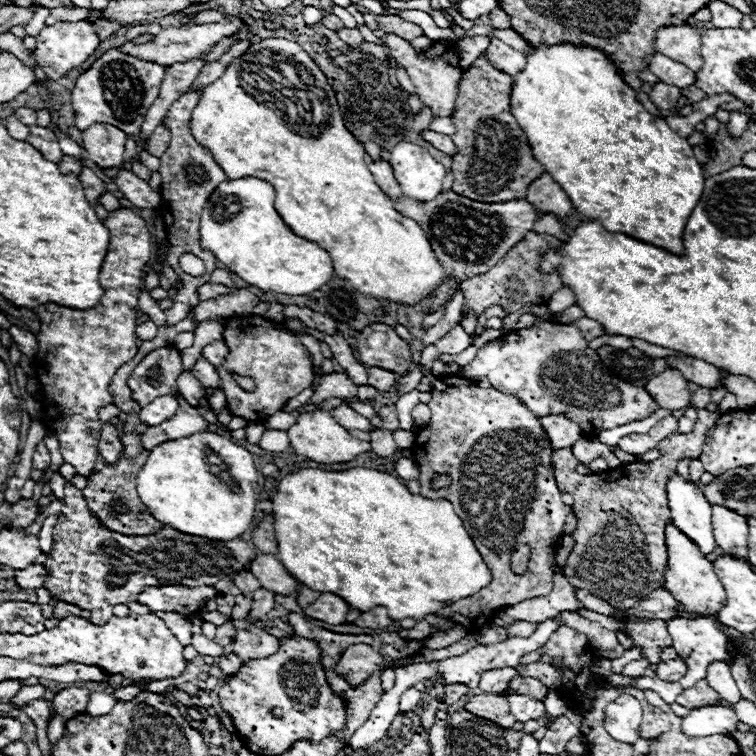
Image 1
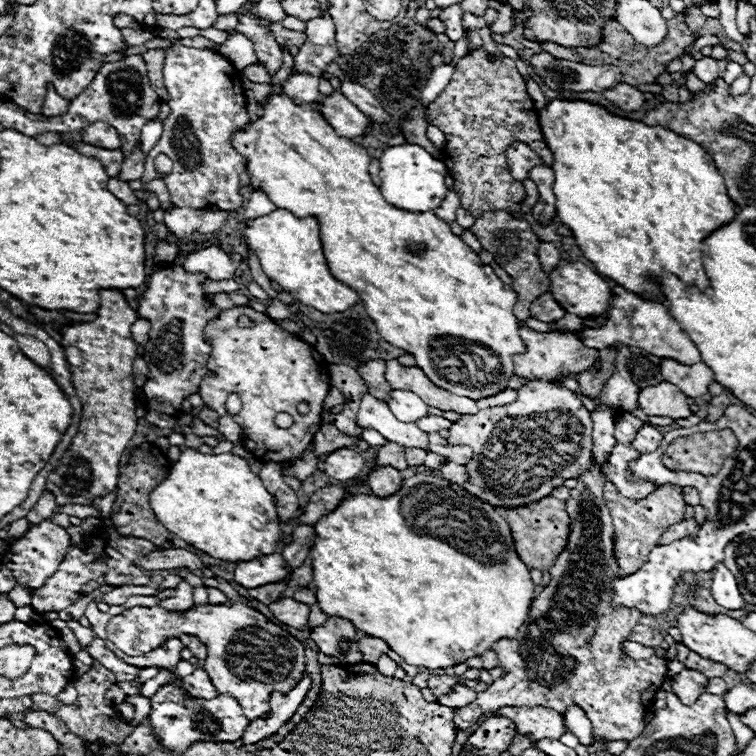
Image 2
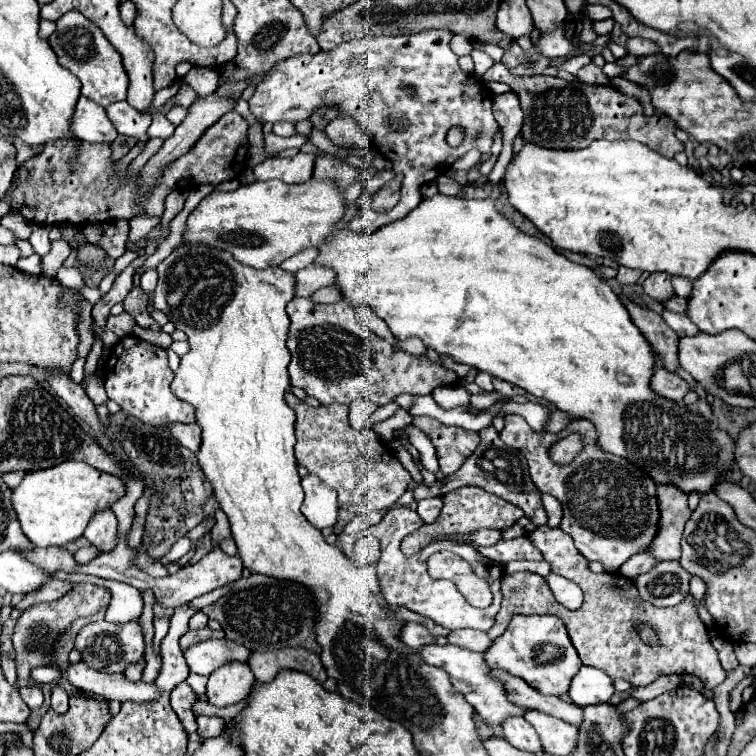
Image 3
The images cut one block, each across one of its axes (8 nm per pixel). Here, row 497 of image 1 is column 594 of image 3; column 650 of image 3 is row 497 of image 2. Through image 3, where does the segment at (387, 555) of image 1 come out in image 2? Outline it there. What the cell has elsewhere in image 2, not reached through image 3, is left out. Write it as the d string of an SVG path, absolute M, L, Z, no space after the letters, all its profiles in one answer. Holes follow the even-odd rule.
M416 474L404 480L400 490L392 494L390 498L376 498L376 496L366 496L366 494L348 496L342 500L342 504L334 512L330 512L320 522L316 522L314 530L316 530L316 544L310 552L310 558L314 566L314 586L316 586L316 600L318 600L320 610L328 616L352 620L352 624L358 630L366 632L368 636L382 638L396 654L400 654L400 658L406 660L406 664L424 666L428 670L450 668L450 666L462 664L468 658L480 656L486 650L490 650L496 640L516 638L518 628L528 620L528 614L532 610L536 584L530 578L530 570L524 566L524 562L516 554L514 538L512 538L508 522L498 514L494 506L490 506L488 502L482 502L480 498L466 492L462 486L452 484L444 478Z

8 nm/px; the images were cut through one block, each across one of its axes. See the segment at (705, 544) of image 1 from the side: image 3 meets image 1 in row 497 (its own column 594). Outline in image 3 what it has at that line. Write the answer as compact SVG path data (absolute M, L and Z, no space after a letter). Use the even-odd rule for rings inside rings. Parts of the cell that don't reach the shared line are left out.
M582 666L572 678L568 690L568 696L578 706L608 702L612 694L614 694L612 680L602 670L596 670L592 666Z

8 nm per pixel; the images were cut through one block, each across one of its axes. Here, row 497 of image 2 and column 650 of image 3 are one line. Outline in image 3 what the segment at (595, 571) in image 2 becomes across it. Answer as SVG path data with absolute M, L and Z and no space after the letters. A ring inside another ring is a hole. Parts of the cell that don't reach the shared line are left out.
M678 560L660 562L646 574L634 578L640 598L654 606L676 606L688 594L690 574L680 568Z

